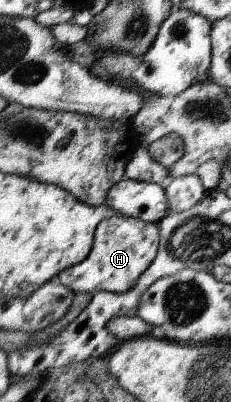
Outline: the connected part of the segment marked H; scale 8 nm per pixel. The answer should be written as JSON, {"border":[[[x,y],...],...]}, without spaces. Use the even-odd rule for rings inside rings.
{"border":[[[113,213],[104,218],[94,232],[93,246],[87,258],[78,265],[62,270],[58,278],[63,286],[71,289],[75,294],[89,293],[95,294],[99,291],[109,291],[114,293],[124,293],[135,286],[138,278],[149,268],[159,250],[159,229],[155,223],[148,223],[137,217],[126,217]]]}

